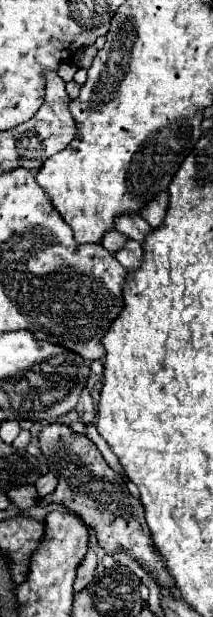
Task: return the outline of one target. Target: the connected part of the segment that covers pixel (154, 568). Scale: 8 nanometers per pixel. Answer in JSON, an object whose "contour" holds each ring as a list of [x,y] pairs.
{"contour":[[[53,423],[49,427],[43,427],[41,437],[39,437],[39,447],[41,453],[49,461],[51,473],[59,477],[57,489],[45,497],[49,503],[59,503],[73,513],[81,515],[85,523],[95,531],[99,545],[107,555],[113,553],[125,553],[131,561],[135,561],[141,567],[149,567],[151,573],[155,575],[155,581],[163,587],[173,591],[173,579],[169,577],[161,555],[153,547],[153,539],[145,521],[145,507],[141,501],[129,493],[125,481],[117,471],[113,471],[95,443],[87,439],[85,435],[75,433],[71,427]]]}

